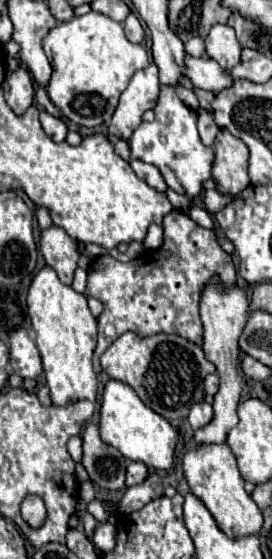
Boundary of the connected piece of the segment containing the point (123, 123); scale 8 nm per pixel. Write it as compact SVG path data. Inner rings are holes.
M149 64L145 70L139 70L127 90L121 94L119 106L113 114L109 134L121 140L129 140L133 130L141 124L141 116L145 110L151 110L159 100L159 76L157 66Z

